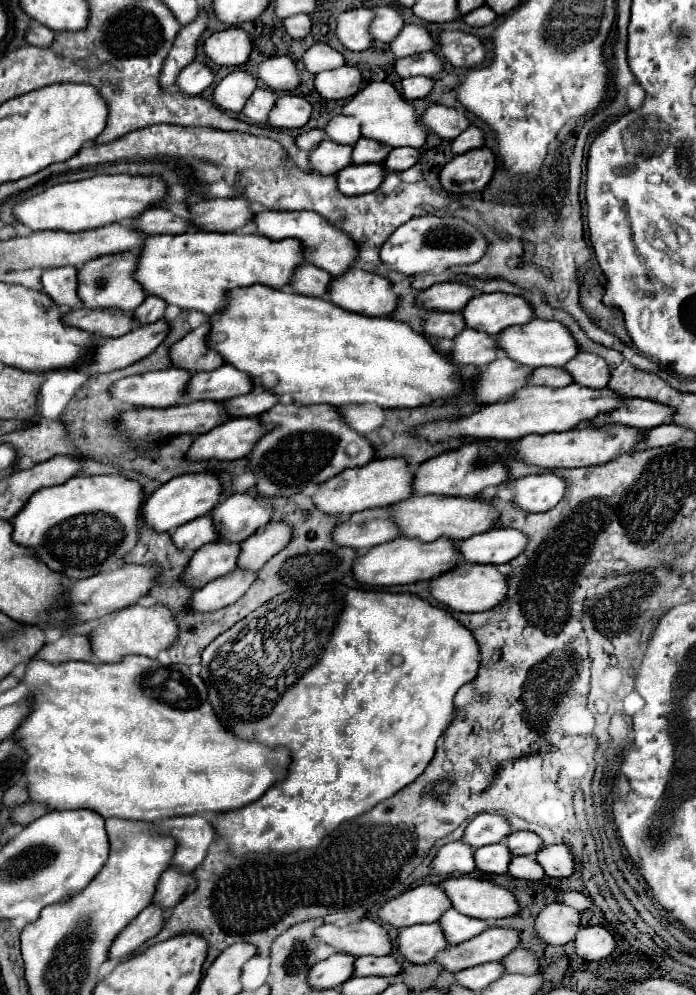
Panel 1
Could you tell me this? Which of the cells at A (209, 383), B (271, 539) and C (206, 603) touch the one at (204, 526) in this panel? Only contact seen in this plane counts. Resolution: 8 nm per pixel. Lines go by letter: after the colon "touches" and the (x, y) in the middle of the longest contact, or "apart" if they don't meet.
A: apart
B: apart
C: apart

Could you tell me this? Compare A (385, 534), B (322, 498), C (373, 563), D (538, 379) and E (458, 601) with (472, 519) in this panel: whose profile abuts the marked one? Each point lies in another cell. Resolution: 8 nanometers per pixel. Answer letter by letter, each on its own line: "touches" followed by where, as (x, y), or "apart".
A: touches (394, 522)
B: touches (401, 499)
C: touches (427, 541)
D: apart
E: apart

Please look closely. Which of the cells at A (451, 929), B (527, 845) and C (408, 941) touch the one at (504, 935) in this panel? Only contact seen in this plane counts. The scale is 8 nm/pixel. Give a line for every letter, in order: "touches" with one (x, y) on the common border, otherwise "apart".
A: touches (471, 937)
B: apart
C: touches (438, 952)

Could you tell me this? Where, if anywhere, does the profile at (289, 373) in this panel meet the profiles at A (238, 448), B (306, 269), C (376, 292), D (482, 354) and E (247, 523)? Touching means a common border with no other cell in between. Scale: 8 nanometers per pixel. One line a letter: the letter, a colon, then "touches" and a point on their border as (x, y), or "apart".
A: apart
B: touches (305, 295)
C: touches (354, 311)
D: touches (452, 362)
E: apart

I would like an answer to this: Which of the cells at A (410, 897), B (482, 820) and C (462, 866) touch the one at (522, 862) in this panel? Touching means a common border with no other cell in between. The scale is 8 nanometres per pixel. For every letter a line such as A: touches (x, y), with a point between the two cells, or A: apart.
A: apart
B: apart
C: apart

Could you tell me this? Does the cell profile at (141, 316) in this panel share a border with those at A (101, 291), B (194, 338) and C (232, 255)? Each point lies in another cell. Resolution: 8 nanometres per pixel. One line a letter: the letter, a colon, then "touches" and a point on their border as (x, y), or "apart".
A: touches (140, 304)
B: apart
C: touches (157, 297)

